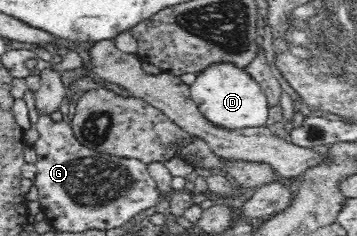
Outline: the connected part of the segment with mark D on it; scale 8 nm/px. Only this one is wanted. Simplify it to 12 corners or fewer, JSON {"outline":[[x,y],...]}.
{"outline":[[232,62],[208,64],[189,92],[210,123],[266,125],[262,86]]}

